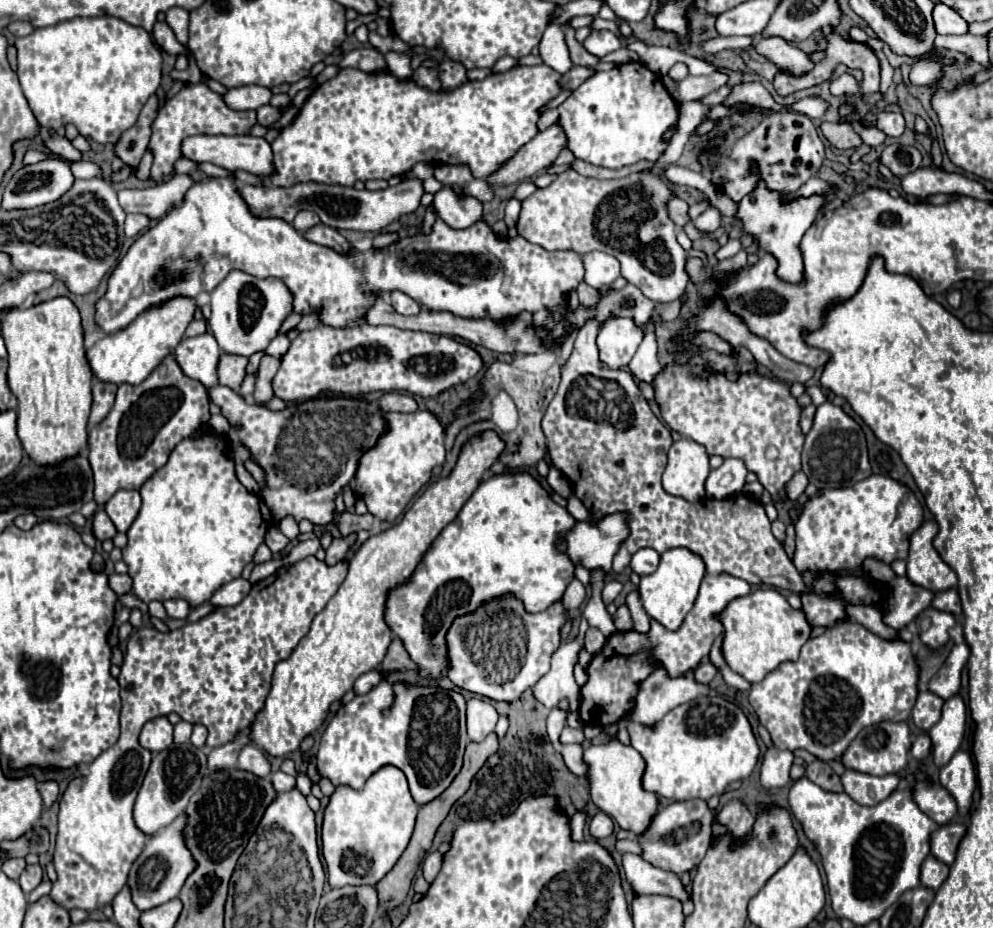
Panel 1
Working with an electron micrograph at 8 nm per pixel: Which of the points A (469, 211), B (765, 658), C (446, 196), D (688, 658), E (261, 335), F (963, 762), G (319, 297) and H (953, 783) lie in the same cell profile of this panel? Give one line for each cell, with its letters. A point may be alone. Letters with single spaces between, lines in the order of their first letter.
A C
B
D
E
F H
G

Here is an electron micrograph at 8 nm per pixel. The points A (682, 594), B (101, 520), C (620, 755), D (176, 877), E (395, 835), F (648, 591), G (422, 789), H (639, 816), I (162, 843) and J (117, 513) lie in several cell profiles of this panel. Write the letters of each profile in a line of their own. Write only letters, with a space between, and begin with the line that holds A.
A F
B
C H
D I
E
G
J

